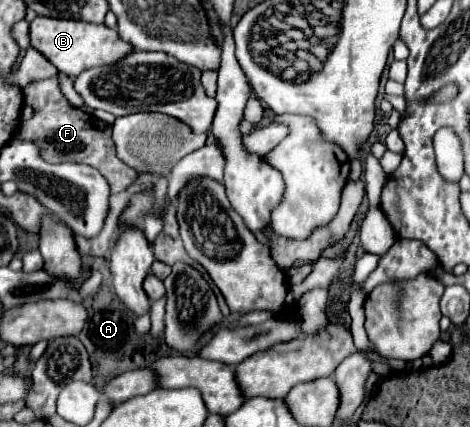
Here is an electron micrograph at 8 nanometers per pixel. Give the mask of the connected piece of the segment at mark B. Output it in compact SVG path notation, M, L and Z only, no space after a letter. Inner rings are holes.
M36 16L30 24L30 40L36 50L48 56L54 62L58 72L66 76L78 76L84 70L96 66L110 66L118 60L126 58L134 52L134 46L124 42L116 30L100 24L88 24L82 20L60 20L60 18L46 18Z

